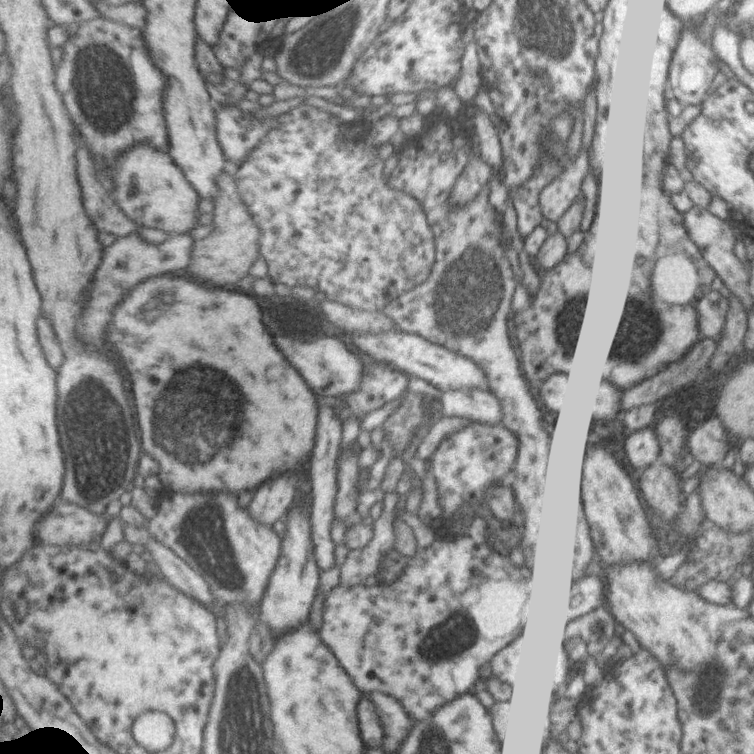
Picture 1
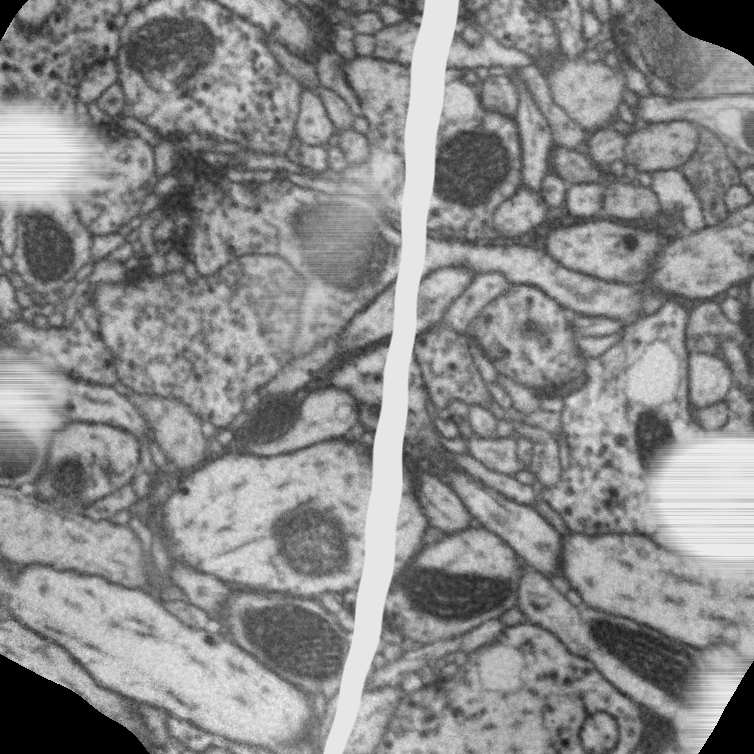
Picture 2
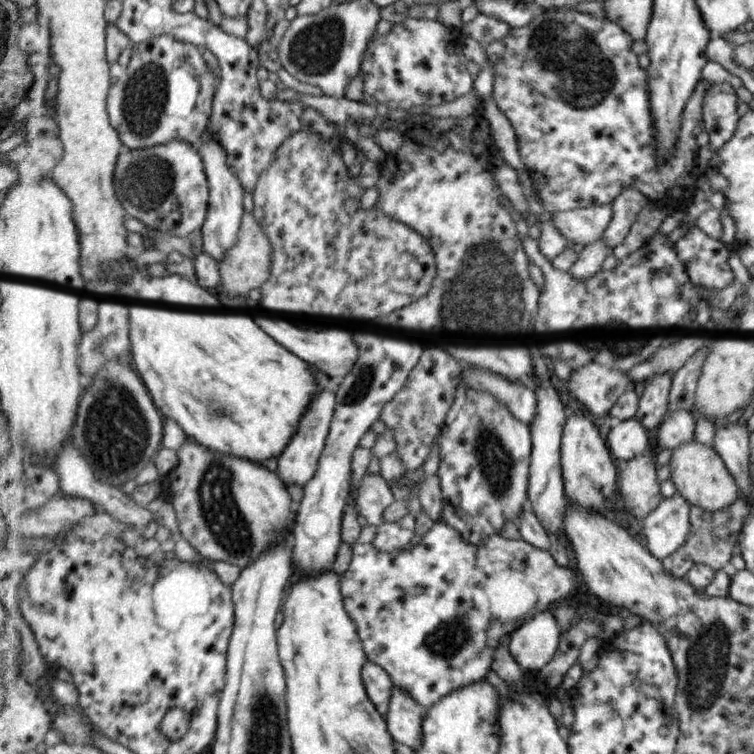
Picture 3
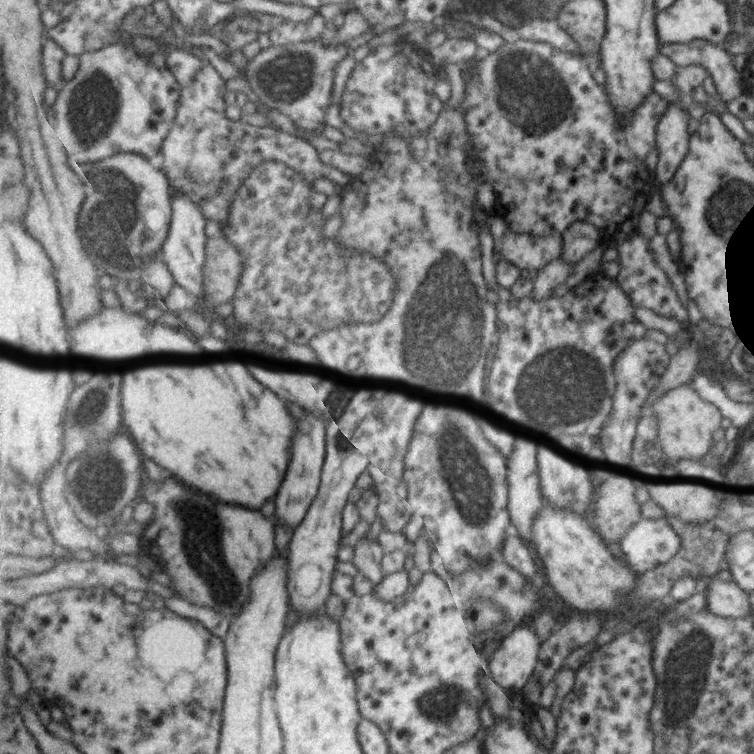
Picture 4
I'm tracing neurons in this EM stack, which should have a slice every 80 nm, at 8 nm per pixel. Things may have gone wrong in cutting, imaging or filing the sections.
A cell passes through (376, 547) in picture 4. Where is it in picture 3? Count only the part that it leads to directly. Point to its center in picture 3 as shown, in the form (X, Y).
(375, 496)

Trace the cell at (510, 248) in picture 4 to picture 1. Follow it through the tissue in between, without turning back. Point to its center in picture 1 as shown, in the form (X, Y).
(556, 200)

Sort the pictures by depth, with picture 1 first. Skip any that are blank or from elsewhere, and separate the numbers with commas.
1, 2, 3, 4

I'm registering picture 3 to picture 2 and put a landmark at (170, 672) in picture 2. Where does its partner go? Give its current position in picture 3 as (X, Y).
(21, 323)

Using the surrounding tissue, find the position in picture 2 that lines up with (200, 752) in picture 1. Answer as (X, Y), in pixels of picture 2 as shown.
(638, 703)

